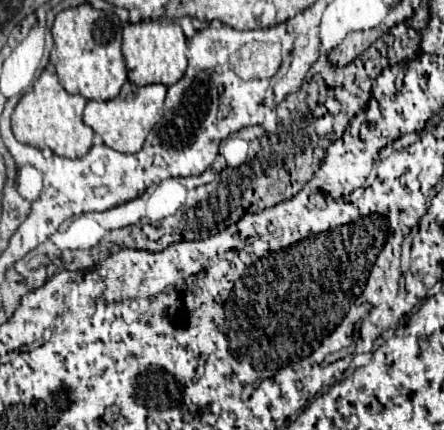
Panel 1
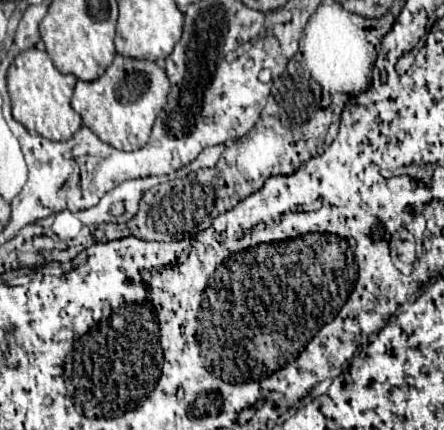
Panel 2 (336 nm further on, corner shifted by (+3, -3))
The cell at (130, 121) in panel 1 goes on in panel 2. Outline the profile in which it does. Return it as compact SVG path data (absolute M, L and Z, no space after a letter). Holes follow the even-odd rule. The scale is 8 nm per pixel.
M115 56L113 64L95 82L77 82L71 106L83 118L83 124L105 144L117 150L137 150L149 140L155 116L167 102L171 84L163 68L147 60Z

